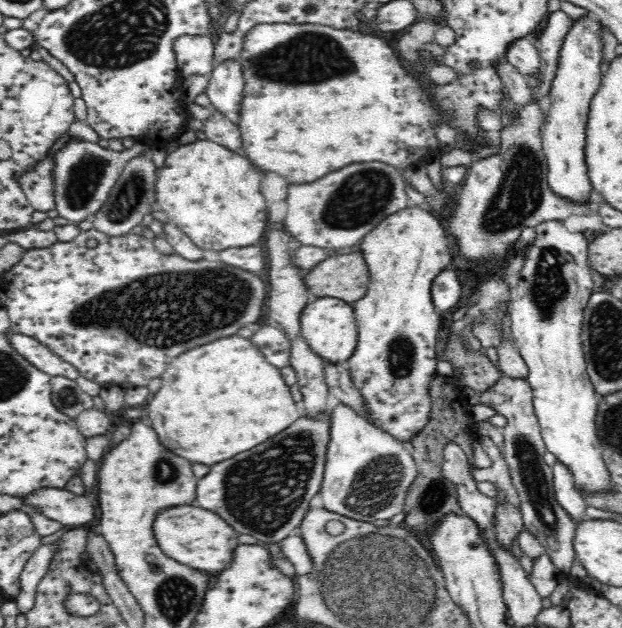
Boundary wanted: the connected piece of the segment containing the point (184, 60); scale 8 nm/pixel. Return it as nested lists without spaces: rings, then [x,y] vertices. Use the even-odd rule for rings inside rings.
[[[180,35],[174,39],[173,49],[183,78],[212,71],[215,45],[209,36]]]

